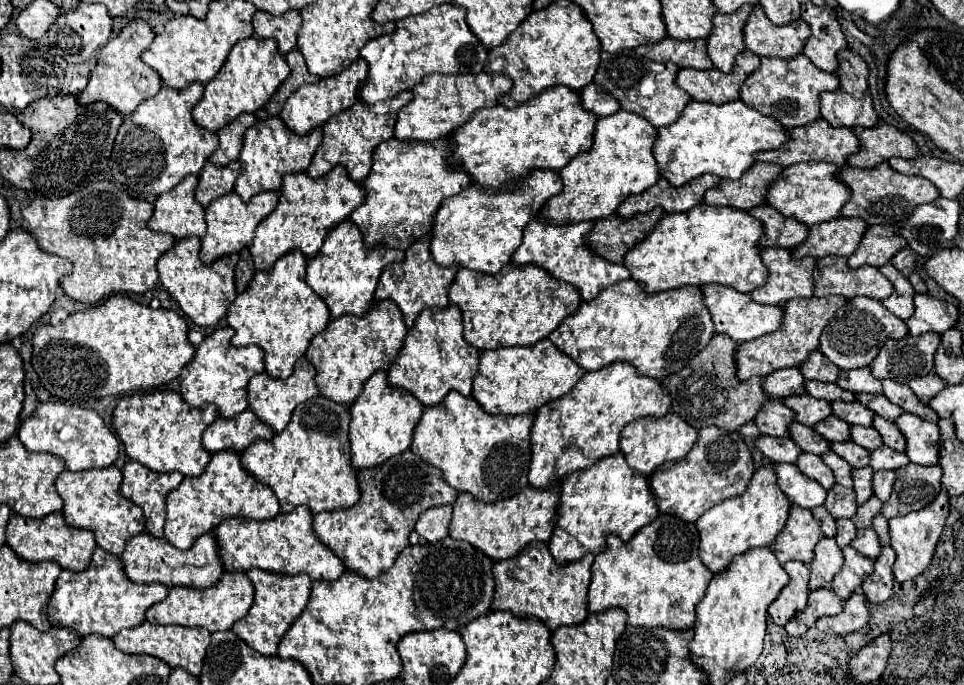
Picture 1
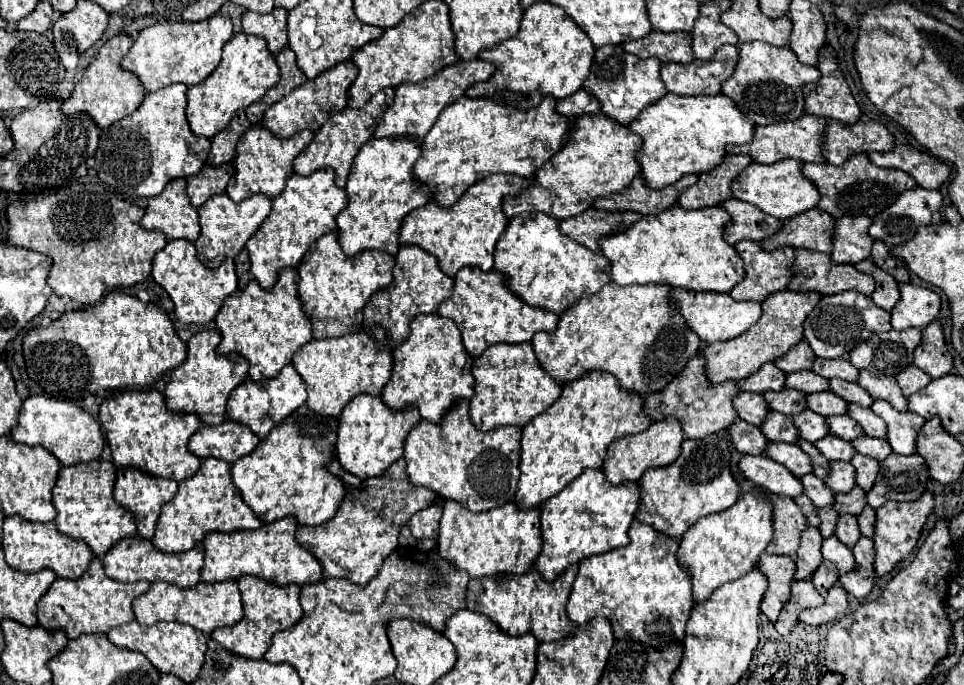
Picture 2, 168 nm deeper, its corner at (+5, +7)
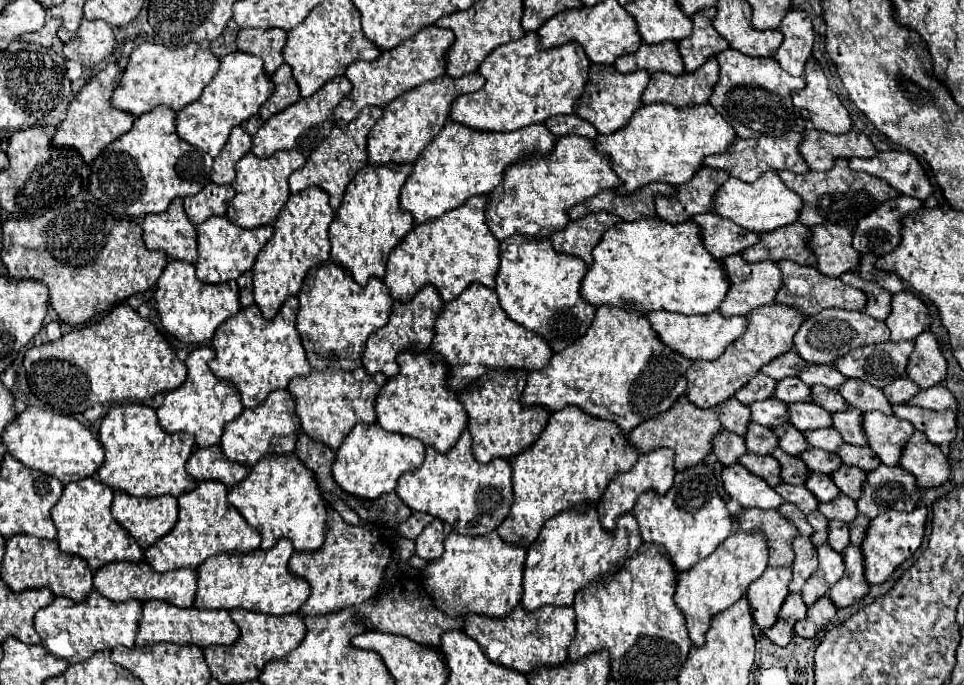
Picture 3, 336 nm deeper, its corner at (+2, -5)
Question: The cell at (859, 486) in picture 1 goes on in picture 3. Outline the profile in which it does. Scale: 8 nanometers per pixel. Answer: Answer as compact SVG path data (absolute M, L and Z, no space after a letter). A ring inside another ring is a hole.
M811 472L805 480L805 486L807 490L819 500L819 502L831 502L831 498L839 496L839 488L835 488L835 484L831 482L829 476L825 474L817 474L817 472Z

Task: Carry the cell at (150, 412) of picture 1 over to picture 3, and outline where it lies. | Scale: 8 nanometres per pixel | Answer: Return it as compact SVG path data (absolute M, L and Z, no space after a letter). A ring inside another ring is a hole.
M119 404L119 406L109 408L109 412L105 414L101 428L99 428L99 442L105 450L105 462L97 470L97 478L103 484L111 486L113 490L123 490L123 492L139 498L139 496L163 496L163 494L181 496L181 494L185 494L197 486L197 482L185 470L185 462L193 452L195 438L191 438L187 434L163 432L157 418L155 418L155 410L149 406Z

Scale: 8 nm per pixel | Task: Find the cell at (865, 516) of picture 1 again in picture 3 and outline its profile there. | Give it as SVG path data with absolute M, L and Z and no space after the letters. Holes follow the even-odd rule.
M839 494L835 500L825 502L825 504L819 504L819 512L827 520L851 522L851 518L855 518L855 514L857 514L857 506L855 506L855 500L847 498L845 494Z

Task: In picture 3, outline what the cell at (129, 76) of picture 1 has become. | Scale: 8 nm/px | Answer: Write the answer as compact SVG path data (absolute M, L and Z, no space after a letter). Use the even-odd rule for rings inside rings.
M109 64L105 70L101 70L97 76L87 82L75 96L75 104L71 102L67 108L67 118L57 126L55 136L51 138L51 146L55 148L71 148L79 152L85 164L91 164L113 140L117 140L121 134L131 130L133 120L131 114L121 114L121 110L115 110L109 102L115 86L119 84L121 68L117 64Z

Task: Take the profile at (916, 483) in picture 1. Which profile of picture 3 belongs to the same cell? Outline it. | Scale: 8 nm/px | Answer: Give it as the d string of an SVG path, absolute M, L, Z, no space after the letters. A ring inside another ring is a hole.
M879 466L867 472L857 510L867 518L875 518L887 510L911 512L921 498L915 480L901 466Z

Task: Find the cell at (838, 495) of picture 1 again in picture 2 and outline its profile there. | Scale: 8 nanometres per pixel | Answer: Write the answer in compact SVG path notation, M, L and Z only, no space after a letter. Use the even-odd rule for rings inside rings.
M814 474L800 476L800 480L804 484L804 494L814 502L816 508L824 508L824 506L832 506L834 504L834 492L826 486L824 480L820 480Z

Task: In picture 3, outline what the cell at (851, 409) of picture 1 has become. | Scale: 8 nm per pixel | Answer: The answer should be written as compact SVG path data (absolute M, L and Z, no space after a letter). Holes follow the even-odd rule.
M793 402L787 406L789 422L797 430L815 430L815 428L827 428L831 426L831 414L813 402Z

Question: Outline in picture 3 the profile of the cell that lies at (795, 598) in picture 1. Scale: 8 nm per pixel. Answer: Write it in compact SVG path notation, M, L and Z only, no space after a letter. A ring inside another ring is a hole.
M767 568L763 576L749 586L747 600L751 604L753 620L759 628L769 628L775 624L777 614L789 594L789 582L791 568Z

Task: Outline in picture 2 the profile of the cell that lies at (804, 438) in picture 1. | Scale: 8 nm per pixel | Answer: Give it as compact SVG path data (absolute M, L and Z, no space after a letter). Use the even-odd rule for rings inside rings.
M770 412L766 422L762 424L762 432L770 442L788 442L788 444L796 444L800 434L796 430L796 426L792 424L792 420L786 414L780 412Z

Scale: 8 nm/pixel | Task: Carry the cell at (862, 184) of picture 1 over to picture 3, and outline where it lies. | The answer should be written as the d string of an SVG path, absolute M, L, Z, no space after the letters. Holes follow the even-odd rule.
M837 158L835 166L827 172L809 170L805 174L795 174L789 170L779 170L777 174L789 190L793 190L795 194L801 196L803 208L799 212L799 222L803 222L805 226L815 226L819 222L831 222L831 224L841 224L841 226L853 228L855 222L863 214L869 214L871 210L875 210L875 206L879 206L879 202L899 196L899 192L895 188L891 188L887 182L883 182L871 174L865 174L865 172L853 172L847 166L847 160L843 160L843 158Z

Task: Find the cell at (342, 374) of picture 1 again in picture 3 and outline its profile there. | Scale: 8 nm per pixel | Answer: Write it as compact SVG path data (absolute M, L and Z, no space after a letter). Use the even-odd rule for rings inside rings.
M365 370L355 372L311 372L303 378L293 378L289 384L289 392L295 400L295 410L299 420L303 422L303 432L331 450L337 450L345 436L353 430L355 424L373 424L375 422L375 402L379 398L381 388L387 378L383 374L369 376Z

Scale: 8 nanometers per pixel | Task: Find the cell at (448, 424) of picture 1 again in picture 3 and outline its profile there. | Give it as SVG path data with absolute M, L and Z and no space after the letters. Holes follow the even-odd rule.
M429 446L425 452L423 466L415 472L403 474L397 480L395 492L401 498L401 502L415 512L425 512L425 514L439 518L441 522L447 522L455 532L459 532L463 536L483 536L483 534L493 532L499 526L499 522L503 522L503 518L507 518L509 508L511 508L513 490L511 490L511 466L509 466L509 462L499 458L499 460L491 460L489 464L479 464L473 458L471 448L467 448L467 446L459 458L455 458L451 454L445 454L445 456L437 454L437 462L439 460L443 462L443 466L437 464L437 472L433 474L433 448Z

